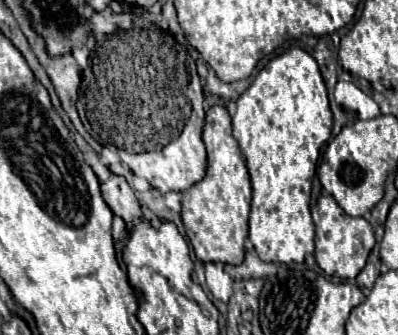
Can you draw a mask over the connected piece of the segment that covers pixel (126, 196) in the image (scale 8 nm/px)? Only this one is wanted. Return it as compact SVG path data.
M110 174L110 178L106 182L100 182L100 190L102 190L104 202L110 206L110 210L114 214L118 214L126 220L126 226L134 224L138 218L144 216L138 200L136 200L136 194L128 186L124 176Z

